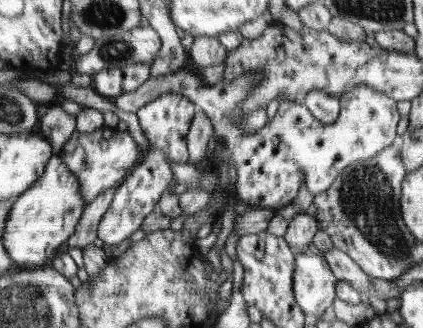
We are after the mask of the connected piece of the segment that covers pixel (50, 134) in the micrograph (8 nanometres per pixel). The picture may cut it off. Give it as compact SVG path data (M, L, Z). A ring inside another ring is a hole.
M61 103L50 104L46 113L39 118L38 131L52 144L53 154L60 154L62 147L75 131L75 115L66 113Z

